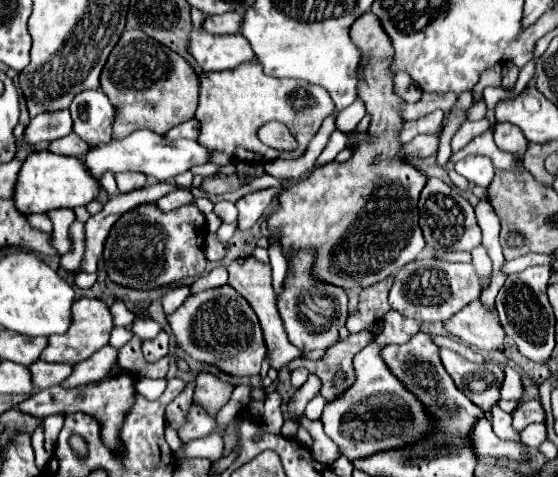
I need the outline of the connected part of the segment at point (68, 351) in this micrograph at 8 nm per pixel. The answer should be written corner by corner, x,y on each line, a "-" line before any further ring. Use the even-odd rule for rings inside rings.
80,298
72,304
72,324
64,334
52,334
48,336
48,346
40,354
42,360
46,362
58,362
58,364
70,364
74,366
76,362
92,356
96,350
108,344
112,332
112,316
110,310
104,302
96,298

